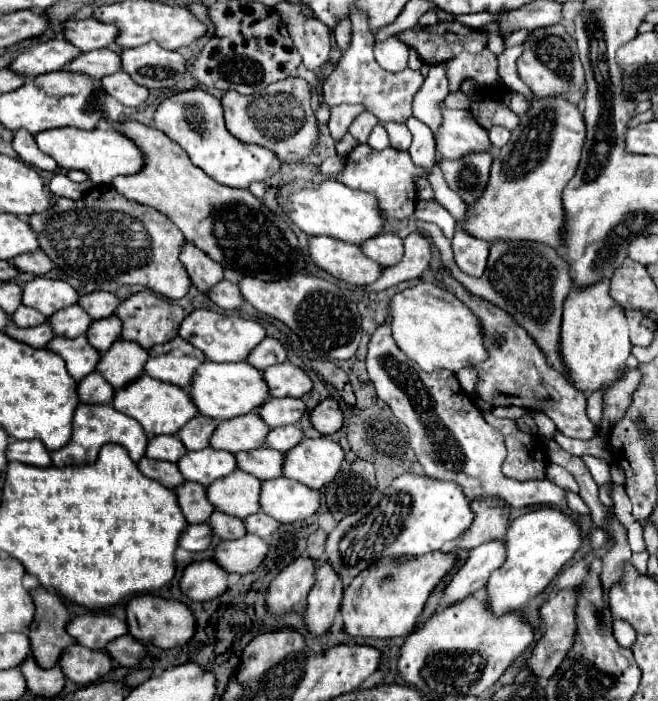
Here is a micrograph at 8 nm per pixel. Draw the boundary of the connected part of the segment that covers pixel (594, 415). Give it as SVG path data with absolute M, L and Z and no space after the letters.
M595 392L595 396L589 396L589 398L587 398L587 416L589 416L591 420L595 420L597 426L601 424L601 414L603 414L603 410L601 410L603 394L605 394L605 392Z

